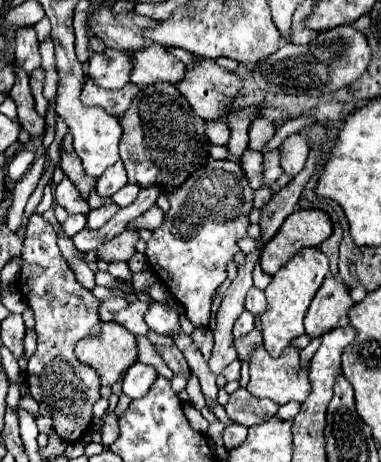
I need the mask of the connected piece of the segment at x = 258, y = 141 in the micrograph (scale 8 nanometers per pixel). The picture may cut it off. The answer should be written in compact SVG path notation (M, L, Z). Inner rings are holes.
M257 115L251 123L249 123L249 149L261 151L263 145L275 135L275 127L269 119Z

